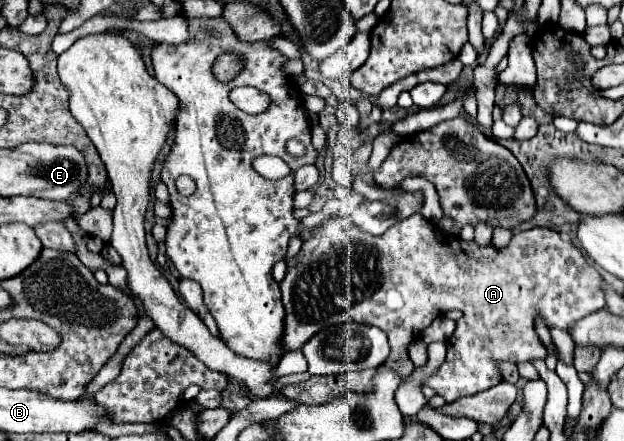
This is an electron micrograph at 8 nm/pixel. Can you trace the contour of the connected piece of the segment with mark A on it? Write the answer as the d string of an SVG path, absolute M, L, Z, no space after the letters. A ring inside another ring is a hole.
M412 215L398 221L380 237L362 233L358 227L352 227L352 223L336 223L336 217L330 217L320 225L312 239L302 245L298 257L288 265L286 277L280 283L286 309L282 349L302 349L302 345L318 331L344 321L356 321L380 327L388 335L392 347L388 365L402 369L404 363L400 363L400 355L404 355L404 347L412 343L438 315L444 315L454 307L463 312L463 317L456 321L456 331L448 339L446 361L434 375L424 379L424 385L432 387L438 395L452 403L498 385L502 377L496 365L502 361L522 363L546 359L548 351L534 331L536 315L540 315L548 327L568 331L576 319L582 319L584 315L606 305L602 281L602 275L570 241L562 241L556 231L546 227L522 231L512 237L506 249L496 249L494 245L478 247L474 241L466 243L460 241L460 237L446 233L440 237L438 229L422 215Z

